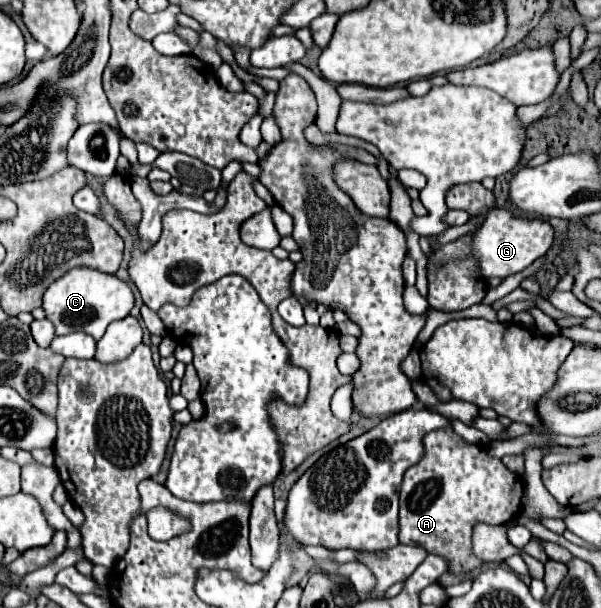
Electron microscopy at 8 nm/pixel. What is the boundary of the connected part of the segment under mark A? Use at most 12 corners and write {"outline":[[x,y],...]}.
{"outline":[[454,429],[404,473],[400,543],[466,575],[476,523],[518,515],[522,479]]}

